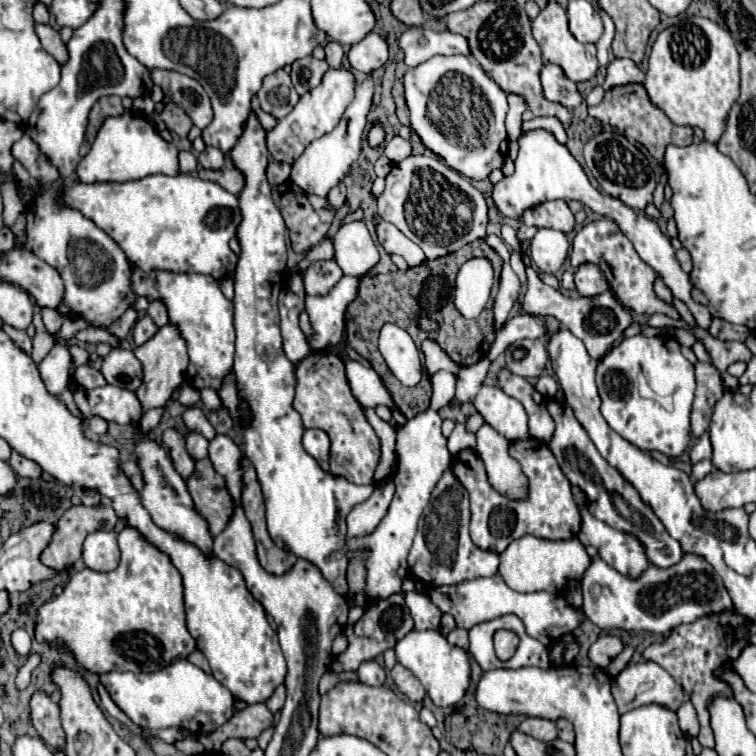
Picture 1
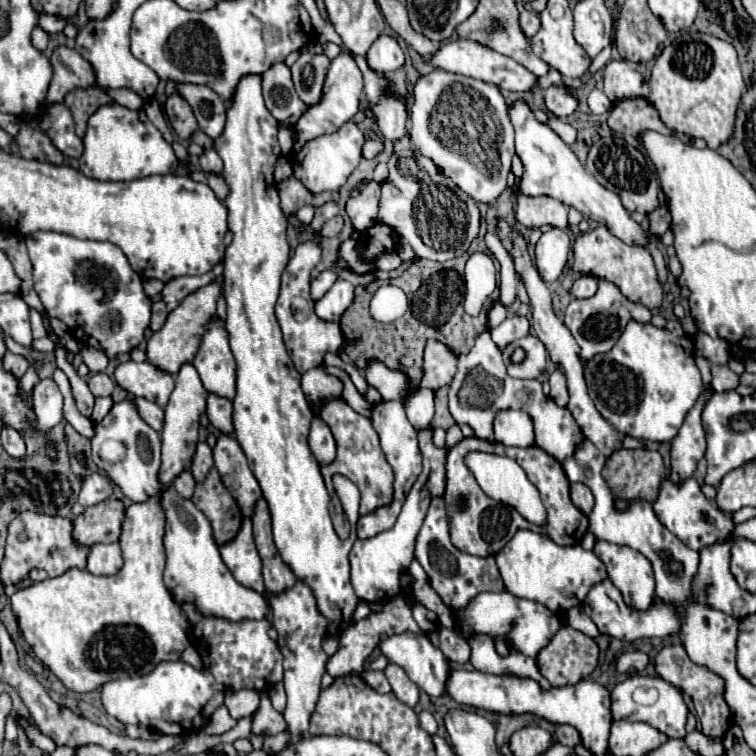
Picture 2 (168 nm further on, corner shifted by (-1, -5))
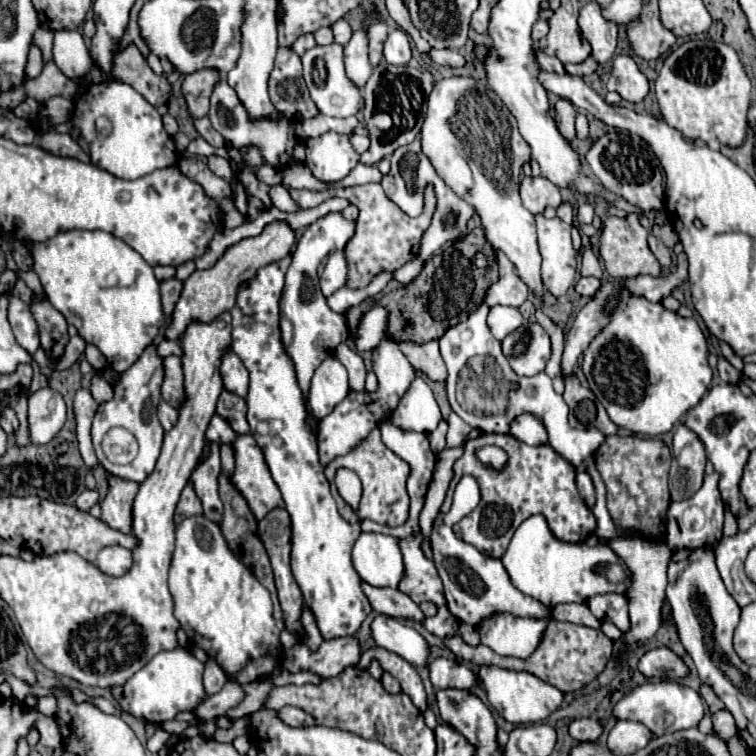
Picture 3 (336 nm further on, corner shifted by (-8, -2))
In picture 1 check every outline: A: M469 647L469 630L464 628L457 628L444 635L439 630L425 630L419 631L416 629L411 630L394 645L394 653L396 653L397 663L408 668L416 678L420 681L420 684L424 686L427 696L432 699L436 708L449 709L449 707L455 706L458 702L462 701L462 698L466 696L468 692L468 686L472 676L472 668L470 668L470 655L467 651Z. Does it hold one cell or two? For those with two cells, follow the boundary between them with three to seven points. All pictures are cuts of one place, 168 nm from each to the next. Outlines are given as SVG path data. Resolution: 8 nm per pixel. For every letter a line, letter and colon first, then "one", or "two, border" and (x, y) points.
A: two, border (446, 635), (445, 637), (449, 641), (466, 650)

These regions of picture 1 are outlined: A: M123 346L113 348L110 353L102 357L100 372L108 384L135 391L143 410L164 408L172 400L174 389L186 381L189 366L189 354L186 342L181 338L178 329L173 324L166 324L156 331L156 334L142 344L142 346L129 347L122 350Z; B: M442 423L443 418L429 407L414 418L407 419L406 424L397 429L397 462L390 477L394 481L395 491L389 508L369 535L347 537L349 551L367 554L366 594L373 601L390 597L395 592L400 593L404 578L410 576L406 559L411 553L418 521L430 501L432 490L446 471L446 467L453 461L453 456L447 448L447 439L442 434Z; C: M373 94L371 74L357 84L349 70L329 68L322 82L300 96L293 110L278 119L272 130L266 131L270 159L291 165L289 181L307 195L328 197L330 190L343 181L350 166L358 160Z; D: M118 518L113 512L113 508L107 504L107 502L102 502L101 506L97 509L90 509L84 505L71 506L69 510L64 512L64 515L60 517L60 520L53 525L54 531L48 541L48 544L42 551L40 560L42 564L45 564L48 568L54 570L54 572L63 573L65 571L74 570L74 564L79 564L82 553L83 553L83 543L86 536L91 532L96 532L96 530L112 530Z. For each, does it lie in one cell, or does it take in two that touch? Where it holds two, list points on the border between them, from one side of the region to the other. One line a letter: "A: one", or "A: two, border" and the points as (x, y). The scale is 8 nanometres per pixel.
A: two, border (133, 348), (133, 354), (140, 363), (142, 370), (141, 383), (135, 391)
B: one
C: two, border (355, 83), (353, 97), (345, 107), (339, 122), (330, 131), (314, 139), (290, 164)
D: one

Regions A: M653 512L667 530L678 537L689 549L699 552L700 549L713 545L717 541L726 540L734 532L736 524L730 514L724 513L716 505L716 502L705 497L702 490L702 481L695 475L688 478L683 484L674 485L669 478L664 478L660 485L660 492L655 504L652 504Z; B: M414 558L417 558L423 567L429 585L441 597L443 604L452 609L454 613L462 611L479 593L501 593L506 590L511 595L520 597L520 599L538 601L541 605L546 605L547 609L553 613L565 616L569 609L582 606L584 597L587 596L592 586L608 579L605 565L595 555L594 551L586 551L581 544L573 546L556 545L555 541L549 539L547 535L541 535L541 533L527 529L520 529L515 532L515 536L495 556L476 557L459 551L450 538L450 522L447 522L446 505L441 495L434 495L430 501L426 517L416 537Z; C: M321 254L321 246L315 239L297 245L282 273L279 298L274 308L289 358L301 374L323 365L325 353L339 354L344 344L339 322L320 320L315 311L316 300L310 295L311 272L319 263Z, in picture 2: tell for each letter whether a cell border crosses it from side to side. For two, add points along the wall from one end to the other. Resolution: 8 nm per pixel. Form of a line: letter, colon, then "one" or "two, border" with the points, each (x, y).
A: one
B: two, border (494, 556), (494, 561), (506, 589)
C: one

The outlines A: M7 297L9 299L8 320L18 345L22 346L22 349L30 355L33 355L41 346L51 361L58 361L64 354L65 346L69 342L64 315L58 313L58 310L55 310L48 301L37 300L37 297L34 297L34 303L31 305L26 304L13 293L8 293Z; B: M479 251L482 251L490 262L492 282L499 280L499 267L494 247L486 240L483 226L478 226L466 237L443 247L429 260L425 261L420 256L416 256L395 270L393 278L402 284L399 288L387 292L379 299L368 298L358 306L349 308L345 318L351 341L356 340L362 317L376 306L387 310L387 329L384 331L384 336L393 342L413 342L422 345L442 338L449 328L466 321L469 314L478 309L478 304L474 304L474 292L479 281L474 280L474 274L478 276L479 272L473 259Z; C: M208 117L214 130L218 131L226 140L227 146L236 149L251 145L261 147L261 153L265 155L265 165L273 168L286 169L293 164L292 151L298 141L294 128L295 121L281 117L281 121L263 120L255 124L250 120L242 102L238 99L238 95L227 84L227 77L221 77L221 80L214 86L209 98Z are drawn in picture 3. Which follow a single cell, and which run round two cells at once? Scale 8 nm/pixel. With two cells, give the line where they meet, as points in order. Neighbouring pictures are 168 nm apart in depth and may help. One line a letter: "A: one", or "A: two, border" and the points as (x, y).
A: two, border (30, 305), (29, 307), (38, 327), (38, 337), (41, 345)
B: two, border (425, 261), (414, 280), (402, 285)
C: one

